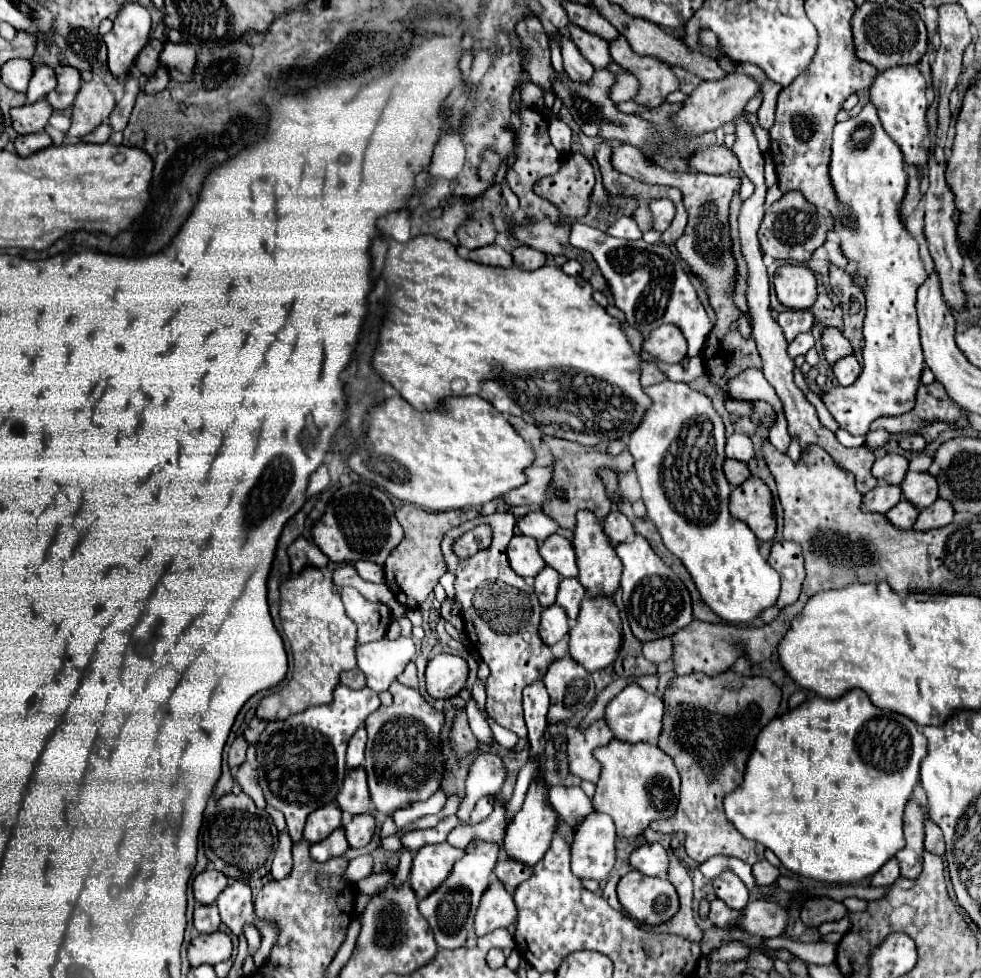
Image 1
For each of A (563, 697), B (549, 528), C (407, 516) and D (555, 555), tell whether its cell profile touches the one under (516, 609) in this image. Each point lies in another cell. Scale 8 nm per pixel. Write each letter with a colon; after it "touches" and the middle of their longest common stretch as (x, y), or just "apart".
A: touches (547, 669)
B: touches (515, 525)
C: touches (445, 533)
D: apart

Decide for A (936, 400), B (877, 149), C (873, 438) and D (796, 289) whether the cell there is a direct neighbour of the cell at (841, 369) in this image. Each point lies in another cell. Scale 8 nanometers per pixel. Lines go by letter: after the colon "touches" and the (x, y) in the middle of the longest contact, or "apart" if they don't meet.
A: apart
B: touches (855, 381)
C: apart
D: apart

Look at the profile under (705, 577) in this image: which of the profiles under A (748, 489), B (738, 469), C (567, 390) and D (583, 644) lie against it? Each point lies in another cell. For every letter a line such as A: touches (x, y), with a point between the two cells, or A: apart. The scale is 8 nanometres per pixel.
A: touches (739, 519)
B: touches (725, 475)
C: touches (643, 415)
D: apart

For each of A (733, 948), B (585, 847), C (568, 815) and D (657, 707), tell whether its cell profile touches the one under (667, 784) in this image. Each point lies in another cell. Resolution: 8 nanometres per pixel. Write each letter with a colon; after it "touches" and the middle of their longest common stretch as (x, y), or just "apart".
A: apart
B: touches (611, 818)
C: touches (592, 804)
D: touches (635, 743)

